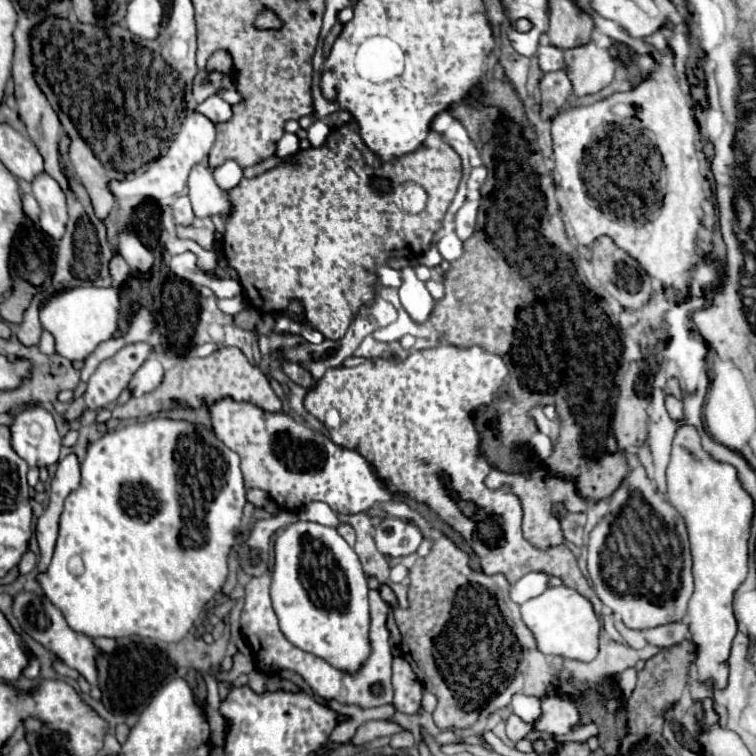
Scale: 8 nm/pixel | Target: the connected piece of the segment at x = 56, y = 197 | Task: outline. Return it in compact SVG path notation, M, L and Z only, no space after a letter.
M44 173L44 177L36 177L36 181L32 181L32 193L42 209L40 213L42 231L50 235L54 241L60 241L68 221L64 191L48 173Z

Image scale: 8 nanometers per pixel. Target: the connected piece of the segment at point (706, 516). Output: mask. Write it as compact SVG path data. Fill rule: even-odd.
M682 425L676 431L674 443L672 443L672 459L668 465L668 501L678 509L682 519L686 521L688 535L690 535L690 547L692 547L692 559L694 559L694 593L688 603L688 615L686 621L690 625L690 639L700 645L700 653L696 653L696 669L702 681L714 679L716 685L722 689L728 683L728 653L730 643L736 635L736 619L732 613L732 599L740 583L746 579L748 573L748 539L750 539L750 527L754 517L754 503L752 497L744 491L738 473L732 465L716 461L710 453L706 453L700 445L698 429L692 425Z

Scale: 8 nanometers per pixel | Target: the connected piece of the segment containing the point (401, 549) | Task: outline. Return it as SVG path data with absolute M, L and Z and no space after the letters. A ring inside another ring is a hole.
M386 517L378 527L376 527L376 547L382 555L390 557L402 557L410 555L418 549L422 541L422 531L418 525L396 519L396 517Z

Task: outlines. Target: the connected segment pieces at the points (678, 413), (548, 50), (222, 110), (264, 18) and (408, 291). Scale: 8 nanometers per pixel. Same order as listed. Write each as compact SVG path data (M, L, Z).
M668 395L668 397L666 397L666 409L668 409L668 413L670 413L670 417L672 417L674 421L678 421L678 419L682 419L682 417L684 417L682 401L680 401L680 399L676 399L676 397L672 397L672 395Z
M540 45L540 47L538 47L538 61L540 61L540 69L542 69L544 73L562 69L562 67L564 67L562 49L558 49L558 47L554 47L554 45Z
M212 95L212 97L208 97L206 101L202 101L202 103L198 103L196 107L194 107L198 113L202 113L202 115L206 115L212 123L220 123L220 121L228 121L230 117L232 117L232 107L222 99L222 97L218 97L218 95Z
M264 9L264 11L258 13L254 25L260 31L276 31L276 29L282 29L284 23L282 23L282 19L272 9Z
M410 265L400 269L400 287L398 287L398 295L400 295L400 303L402 307L410 313L410 317L418 323L424 323L430 319L432 307L434 307L434 299L428 293L424 281L420 281L414 273L414 269Z

